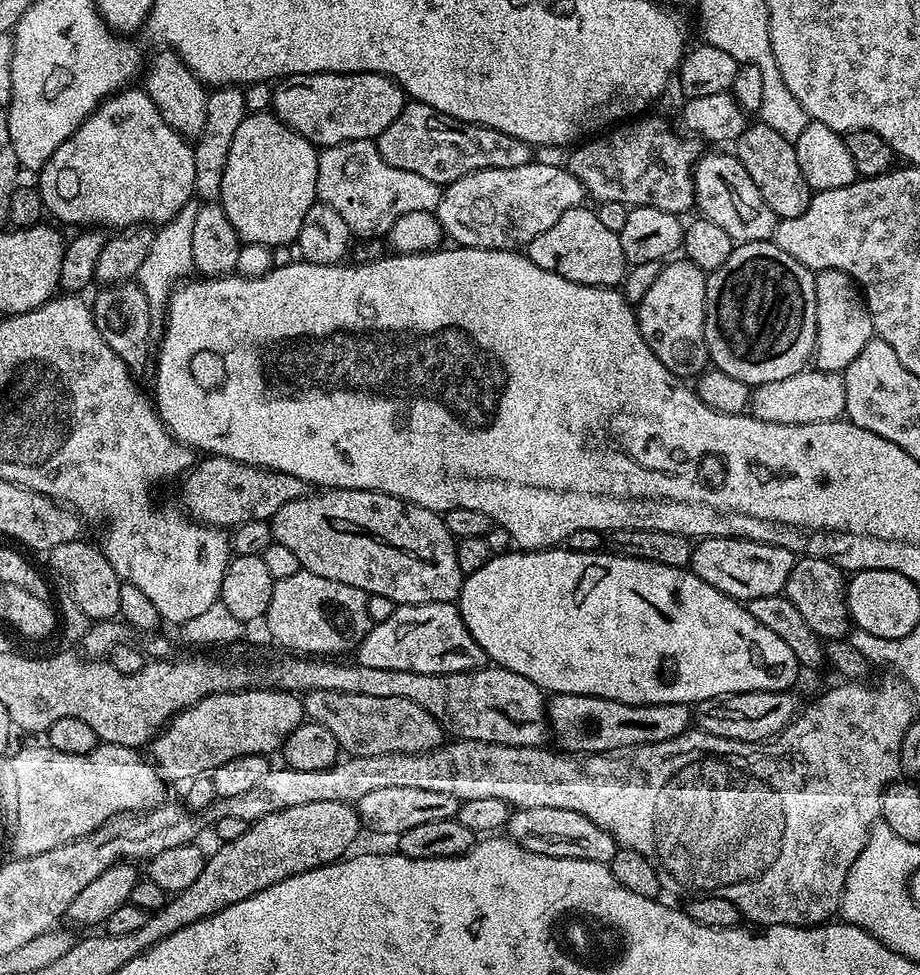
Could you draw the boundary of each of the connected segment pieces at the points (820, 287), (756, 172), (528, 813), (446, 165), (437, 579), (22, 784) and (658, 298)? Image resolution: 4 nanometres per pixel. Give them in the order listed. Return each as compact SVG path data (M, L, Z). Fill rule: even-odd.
M827 268L815 273L816 278L816 350L814 364L821 372L843 373L845 368L862 354L862 346L866 346L874 339L872 331L872 315L864 302L861 289L852 277L837 268Z
M752 122L734 142L734 154L739 158L750 178L762 194L763 201L780 220L796 218L809 205L811 188L799 169L795 143L775 133L770 126Z
M554 806L515 809L509 815L506 835L515 844L520 844L522 850L530 850L530 854L546 854L550 858L578 858L607 865L611 865L618 847L614 837L590 822L586 814L578 814L578 810L558 810Z
M415 102L405 103L402 114L382 130L374 143L390 166L410 170L410 174L422 174L422 178L430 178L430 182L441 186L453 184L458 178L478 170L526 166L534 160L533 145L522 142L522 138L450 118L450 114L434 110L434 106Z
M329 488L298 498L294 502L286 502L278 514L274 514L270 521L272 539L275 543L288 547L298 557L301 569L310 574L318 574L318 578L330 578L330 582L346 582L346 586L354 586L367 592L369 596L390 598L397 606L402 604L451 604L459 601L460 587L464 584L464 572L458 570L458 554L456 553L456 537L446 530L446 522L439 512L431 512L422 506L412 504L397 496L385 492L371 492L370 490L354 490L353 488Z
M101 743L98 748L100 768L92 768L93 753L66 754L62 750L54 750L47 746L33 746L24 755L13 751L9 773L19 780L20 797L38 799L39 806L21 804L12 814L16 829L10 833L10 848L17 857L42 854L46 850L54 850L63 844L70 844L73 840L88 836L106 824L110 818L121 816L124 812L147 812L149 808L156 808L165 803L164 787L166 781L156 769L151 759L140 757L141 753L135 748L118 746L117 744Z
M683 258L673 259L661 267L658 278L646 290L646 298L636 308L636 321L646 346L654 350L666 370L681 378L695 378L710 364L704 341L705 279L705 272L698 266Z

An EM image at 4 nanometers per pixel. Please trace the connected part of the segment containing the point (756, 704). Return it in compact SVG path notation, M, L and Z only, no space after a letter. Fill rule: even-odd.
M735 692L700 700L692 708L695 727L718 738L730 738L747 744L767 742L780 735L798 715L796 700L787 692Z

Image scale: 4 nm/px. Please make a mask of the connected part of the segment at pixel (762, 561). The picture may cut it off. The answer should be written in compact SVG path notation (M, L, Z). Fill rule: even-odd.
M709 536L695 541L690 570L698 574L702 582L710 582L714 590L722 590L722 594L730 599L747 602L754 598L781 595L796 561L794 553L782 546L757 540L738 540L735 536Z

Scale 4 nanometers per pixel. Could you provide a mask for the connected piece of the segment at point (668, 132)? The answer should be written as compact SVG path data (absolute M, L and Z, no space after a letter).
M644 114L639 118L629 119L603 134L585 139L579 146L571 149L566 167L574 174L574 178L578 178L585 193L591 199L593 196L593 201L622 202L634 208L654 206L654 210L666 210L680 216L684 212L693 211L696 202L692 171L696 169L696 162L702 155L702 144L691 135L681 134L679 131L676 133L662 117L652 115Z

